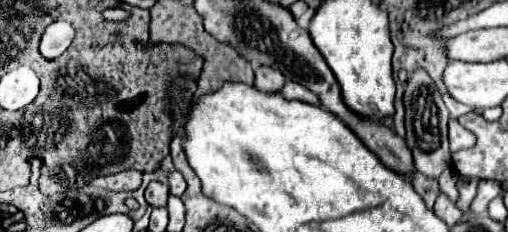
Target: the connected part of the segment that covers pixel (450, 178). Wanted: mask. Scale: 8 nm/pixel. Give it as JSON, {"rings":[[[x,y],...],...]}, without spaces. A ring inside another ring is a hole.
{"rings":[[[447,168],[447,170],[439,176],[441,192],[445,192],[451,202],[457,202],[457,198],[459,198],[459,192],[457,192],[457,188],[455,188],[457,178],[459,178],[459,176],[457,176],[457,172],[453,172],[453,168]]]}

